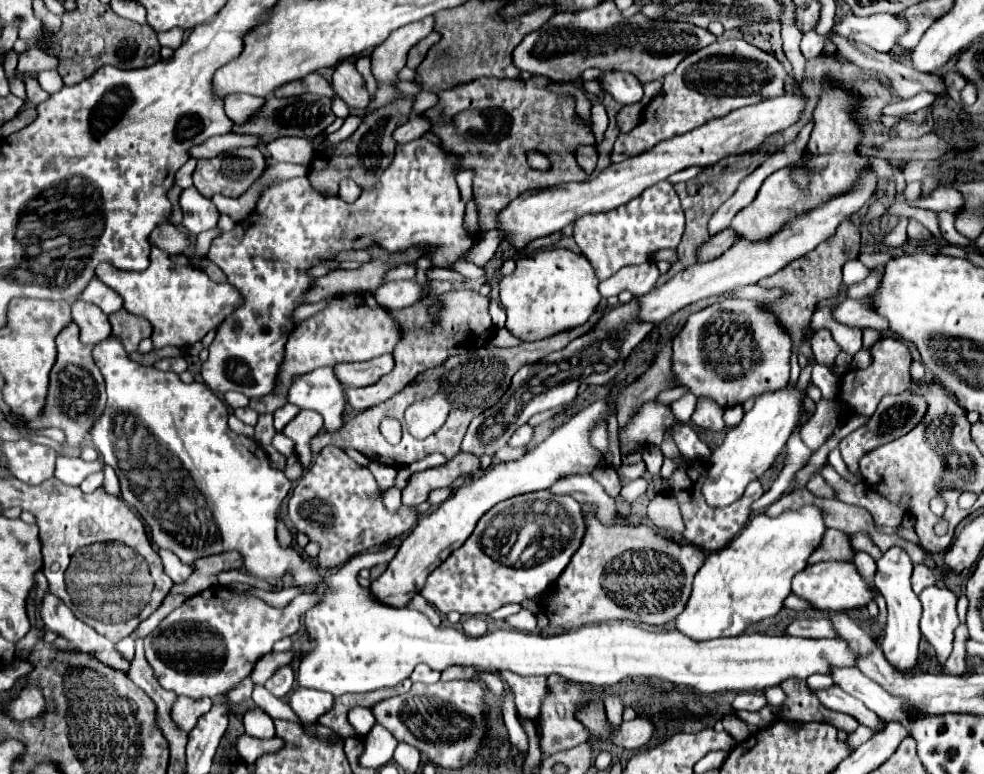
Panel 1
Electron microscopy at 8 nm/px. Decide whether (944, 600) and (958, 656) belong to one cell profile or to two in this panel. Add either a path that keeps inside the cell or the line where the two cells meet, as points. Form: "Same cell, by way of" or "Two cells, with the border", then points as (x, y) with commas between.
Two cells, with the border (942, 669), (944, 668), (944, 665), (946, 664), (948, 657), (952, 654), (955, 630), (961, 623)

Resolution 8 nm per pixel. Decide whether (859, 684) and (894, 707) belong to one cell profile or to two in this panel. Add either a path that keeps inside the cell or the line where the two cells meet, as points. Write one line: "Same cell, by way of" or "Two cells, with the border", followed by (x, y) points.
Same cell, by way of (877, 700)

